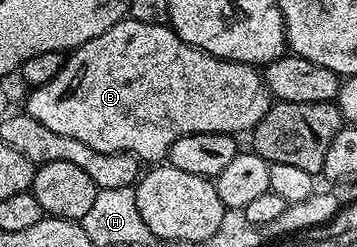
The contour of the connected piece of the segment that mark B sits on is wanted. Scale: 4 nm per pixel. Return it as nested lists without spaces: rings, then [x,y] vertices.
[[[130,17],[120,19],[105,29],[105,33],[74,48],[64,58],[57,77],[34,88],[30,94],[26,114],[31,115],[33,121],[41,121],[45,129],[53,129],[53,133],[61,133],[61,137],[77,137],[77,141],[101,153],[124,151],[147,165],[166,160],[169,145],[173,145],[177,137],[185,137],[189,133],[220,131],[235,135],[239,131],[250,132],[257,121],[269,113],[273,102],[262,74],[252,64],[206,55],[181,41],[179,34],[170,26],[145,25],[145,21]]]

